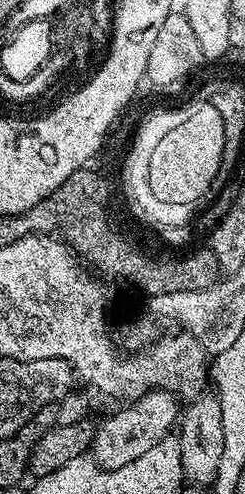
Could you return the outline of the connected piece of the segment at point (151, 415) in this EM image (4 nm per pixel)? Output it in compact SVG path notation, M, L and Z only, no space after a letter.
M153 389L151 393L146 393L133 402L132 407L122 407L126 409L118 409L103 425L99 424L94 431L94 444L92 446L92 457L97 464L103 469L119 469L128 463L132 463L136 459L140 459L140 455L144 455L144 451L152 451L152 447L156 447L165 437L171 436L173 427L180 417L180 401L174 394L169 393L166 389Z

